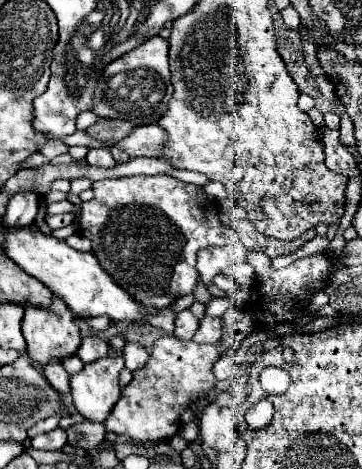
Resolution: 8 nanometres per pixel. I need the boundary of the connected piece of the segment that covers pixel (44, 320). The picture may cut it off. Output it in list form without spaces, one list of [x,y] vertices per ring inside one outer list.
[[[53,298],[51,308],[33,308],[33,306],[25,308],[21,328],[23,328],[23,336],[27,340],[27,356],[39,366],[47,366],[51,362],[63,362],[65,358],[71,358],[77,354],[81,334],[75,324],[73,312],[59,298]]]

